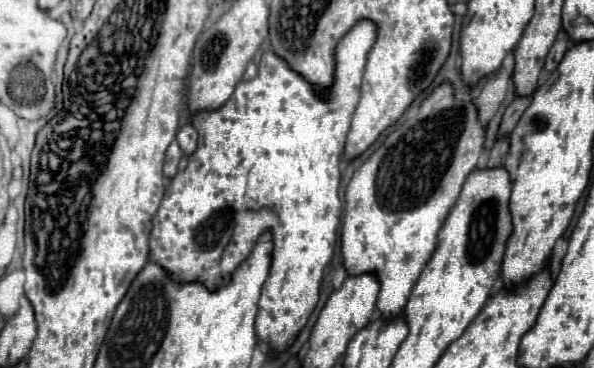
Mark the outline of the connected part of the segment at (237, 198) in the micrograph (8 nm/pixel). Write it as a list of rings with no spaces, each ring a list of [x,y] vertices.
[[[359,20],[335,46],[335,78],[331,88],[317,92],[313,90],[313,86],[295,70],[289,68],[289,64],[277,56],[273,50],[263,52],[261,62],[259,62],[259,74],[249,80],[249,82],[239,82],[235,86],[233,96],[215,110],[201,110],[201,112],[193,112],[193,126],[199,132],[199,142],[197,142],[197,150],[193,154],[187,156],[189,164],[185,168],[185,172],[177,174],[171,184],[165,190],[165,196],[161,200],[161,206],[157,210],[157,214],[153,216],[153,230],[151,230],[151,240],[149,240],[149,258],[153,262],[159,262],[159,266],[163,266],[171,278],[175,278],[177,282],[191,282],[191,280],[201,280],[203,284],[207,284],[209,288],[217,288],[225,282],[229,282],[231,272],[243,262],[243,258],[249,256],[255,240],[259,238],[261,232],[271,230],[273,232],[273,242],[275,242],[275,250],[273,250],[273,262],[271,262],[271,272],[269,278],[263,286],[261,292],[261,300],[259,300],[259,314],[257,314],[257,336],[263,342],[263,338],[267,338],[267,342],[271,342],[271,348],[275,350],[285,350],[287,346],[293,344],[297,332],[307,324],[317,298],[319,298],[319,286],[323,280],[323,270],[325,266],[331,262],[333,252],[335,252],[335,240],[337,240],[337,226],[341,220],[341,200],[339,200],[339,182],[341,182],[341,170],[339,170],[339,160],[345,148],[345,140],[347,140],[347,132],[351,128],[351,118],[353,112],[357,108],[359,102],[359,88],[361,88],[361,78],[365,72],[365,62],[367,62],[367,54],[373,48],[377,40],[377,24],[373,20]]]

